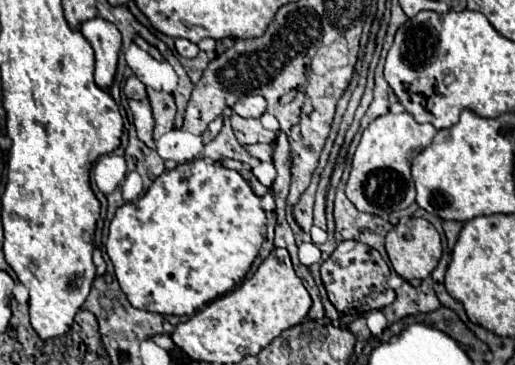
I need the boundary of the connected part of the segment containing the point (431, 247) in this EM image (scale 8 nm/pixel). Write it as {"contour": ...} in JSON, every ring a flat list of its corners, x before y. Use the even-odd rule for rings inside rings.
{"contour":[[402,218,388,234,386,234,386,252,392,262,392,268,396,274,400,274,404,280,414,282,430,276,430,272,438,266,438,260,442,256,442,240,436,228,424,220,424,218]]}

